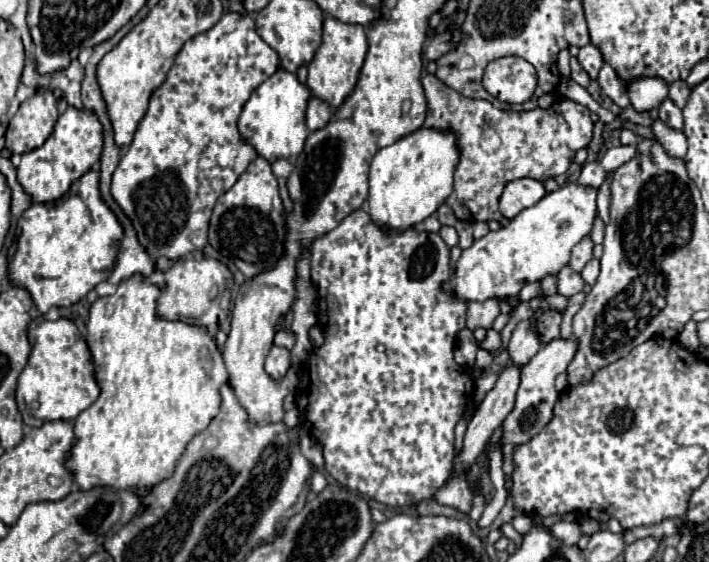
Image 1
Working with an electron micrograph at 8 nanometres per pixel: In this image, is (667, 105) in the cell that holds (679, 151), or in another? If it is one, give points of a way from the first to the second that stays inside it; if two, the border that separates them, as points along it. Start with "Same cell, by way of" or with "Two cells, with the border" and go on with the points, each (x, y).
Two cells, with the border (659, 120), (663, 121), (665, 125), (668, 125), (669, 127), (671, 127), (671, 129), (674, 129), (675, 131), (682, 131)

